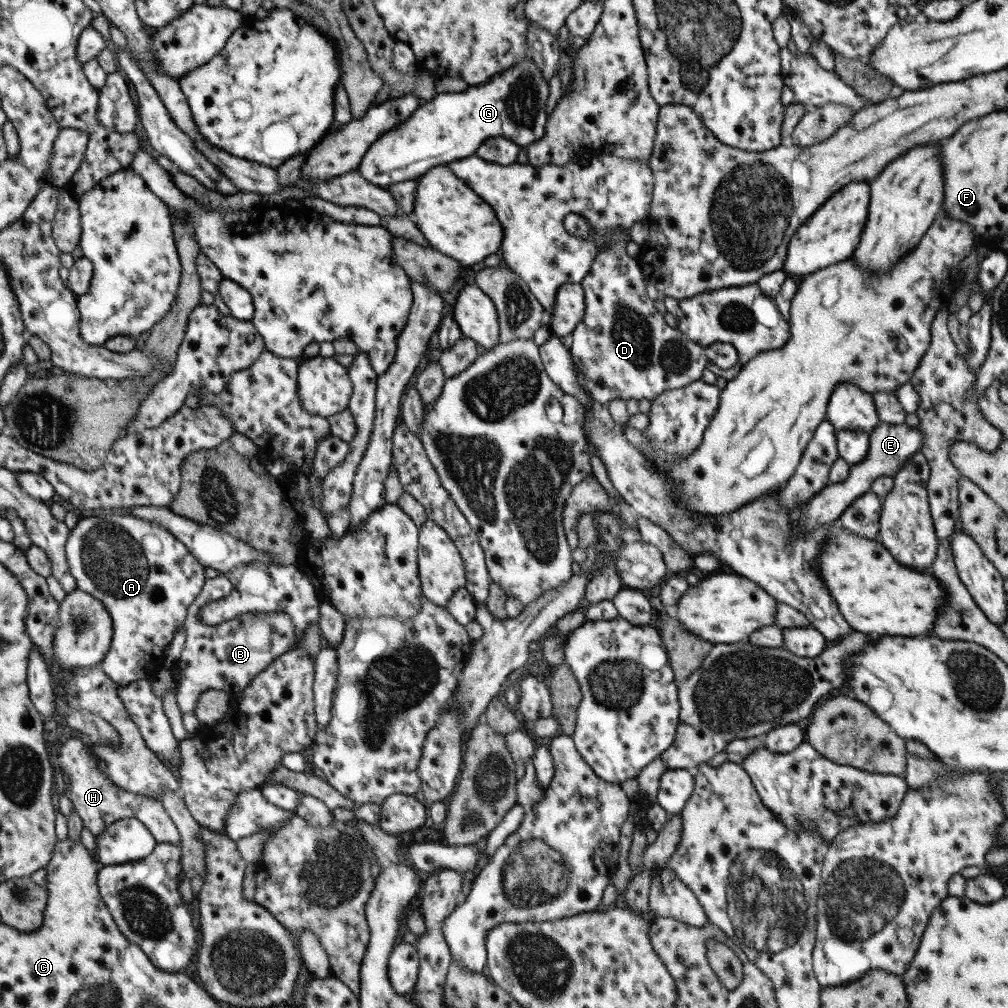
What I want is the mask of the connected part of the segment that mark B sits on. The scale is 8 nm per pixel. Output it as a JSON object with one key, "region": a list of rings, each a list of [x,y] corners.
{"region":[[[225,574],[206,578],[199,595],[187,607],[182,629],[185,633],[184,646],[175,662],[179,667],[179,680],[175,698],[180,714],[193,713],[195,702],[205,690],[223,690],[235,694],[244,689],[249,681],[259,674],[272,660],[295,646],[295,633],[285,613],[243,614],[213,627],[199,622],[199,611],[205,605],[220,601],[231,594],[231,582]]]}

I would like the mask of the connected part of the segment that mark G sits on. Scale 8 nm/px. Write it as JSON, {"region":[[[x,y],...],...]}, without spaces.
{"region":[[[527,56],[490,81],[468,85],[457,94],[437,93],[435,98],[422,102],[411,117],[371,143],[356,167],[357,173],[385,189],[396,182],[420,178],[435,166],[471,157],[487,138],[505,138],[526,147],[544,134],[547,98],[548,84],[539,67]]]}

